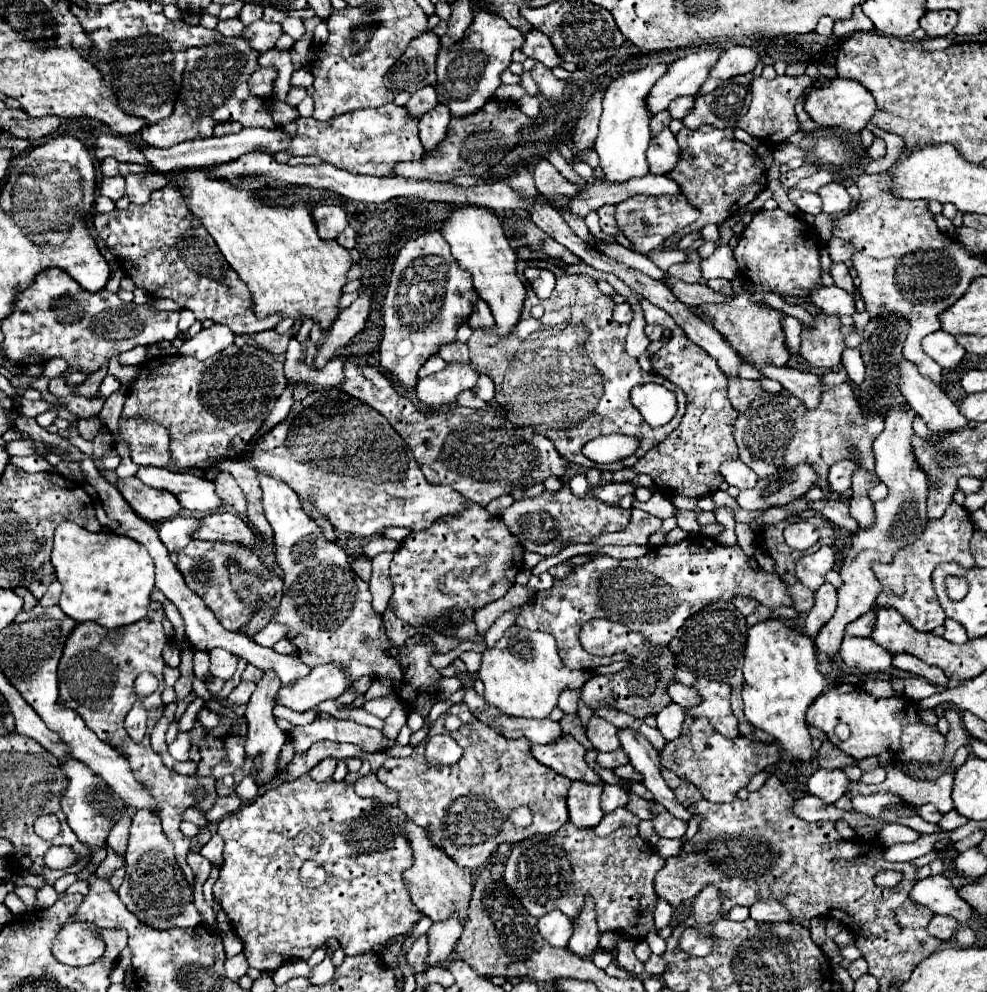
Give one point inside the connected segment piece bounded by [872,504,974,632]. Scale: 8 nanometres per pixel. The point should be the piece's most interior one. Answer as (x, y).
(907, 586)

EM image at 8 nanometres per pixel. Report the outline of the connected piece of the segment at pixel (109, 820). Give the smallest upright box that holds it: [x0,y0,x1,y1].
[60,758,122,846]

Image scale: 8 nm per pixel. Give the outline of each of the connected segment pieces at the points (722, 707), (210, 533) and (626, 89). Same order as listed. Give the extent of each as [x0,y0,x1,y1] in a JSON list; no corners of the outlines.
[[684,678,740,740],[192,512,260,546],[594,62,670,182]]

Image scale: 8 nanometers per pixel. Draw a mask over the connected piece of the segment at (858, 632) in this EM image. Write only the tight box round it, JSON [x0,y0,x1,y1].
[846,610,874,638]

